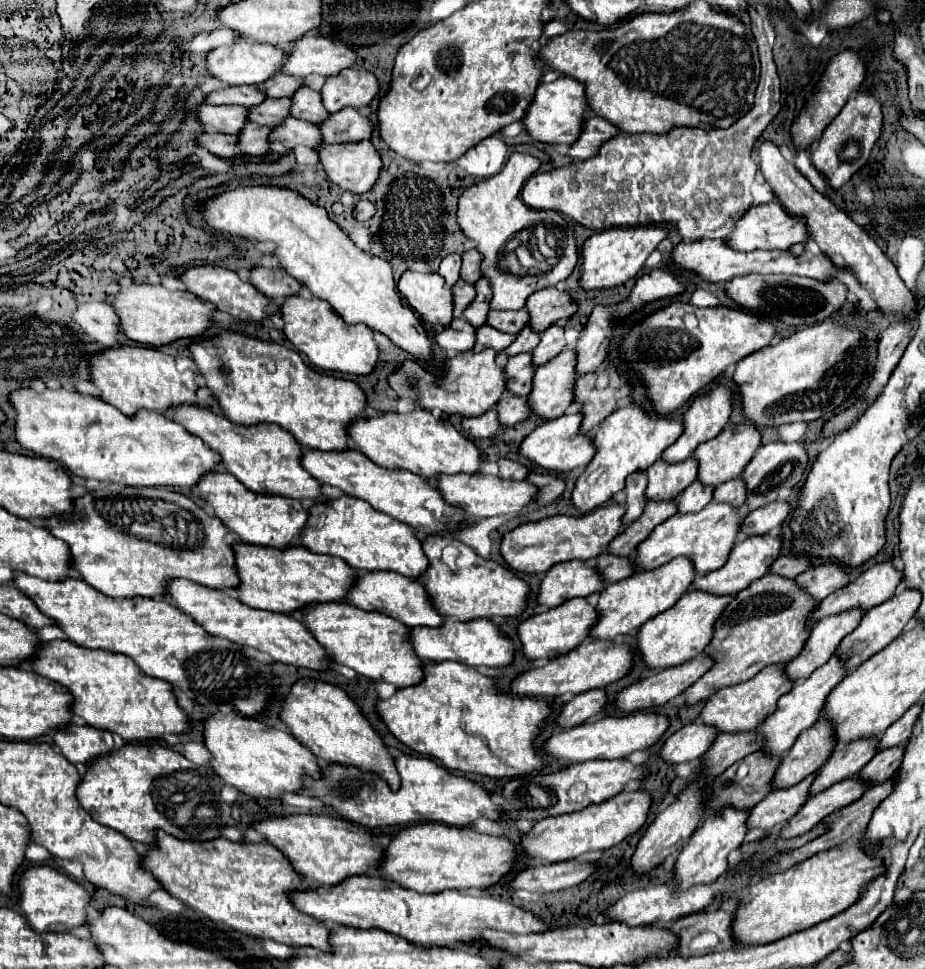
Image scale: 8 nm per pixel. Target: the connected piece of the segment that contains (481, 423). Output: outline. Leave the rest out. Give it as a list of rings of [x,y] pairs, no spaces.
[[[487,411],[479,417],[465,417],[463,419],[463,431],[471,437],[471,439],[481,439],[481,437],[493,437],[497,435],[501,429],[495,411]]]

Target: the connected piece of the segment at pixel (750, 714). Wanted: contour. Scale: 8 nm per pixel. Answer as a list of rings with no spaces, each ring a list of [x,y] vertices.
[[[769,665],[763,671],[759,671],[753,679],[739,683],[735,687],[725,687],[713,693],[705,707],[699,713],[699,721],[703,725],[715,727],[719,733],[747,733],[753,731],[759,721],[763,721],[777,705],[777,699],[791,689],[791,681],[783,673],[783,665]]]

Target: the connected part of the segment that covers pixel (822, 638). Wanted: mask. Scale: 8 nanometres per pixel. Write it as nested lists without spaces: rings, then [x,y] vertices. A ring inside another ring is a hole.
[[[853,609],[851,613],[839,613],[839,615],[825,617],[823,621],[817,621],[807,641],[803,643],[799,657],[787,663],[785,667],[787,677],[797,683],[799,679],[809,677],[815,669],[825,665],[831,659],[833,651],[837,649],[839,641],[857,627],[861,617],[863,611]]]

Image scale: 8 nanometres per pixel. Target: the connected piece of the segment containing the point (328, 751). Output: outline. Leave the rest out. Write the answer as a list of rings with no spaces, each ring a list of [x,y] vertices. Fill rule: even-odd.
[[[299,679],[295,685],[291,685],[281,703],[279,719],[287,725],[291,735],[303,747],[311,749],[317,759],[323,759],[325,763],[355,765],[363,771],[375,771],[389,783],[391,789],[399,789],[399,775],[395,771],[393,757],[387,753],[381,737],[373,731],[373,727],[361,715],[361,709],[349,699],[349,695],[325,681],[309,679],[309,687],[305,685],[307,681]]]

